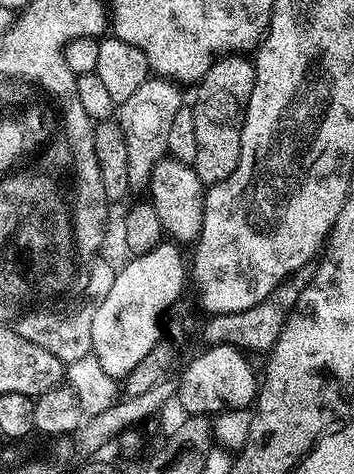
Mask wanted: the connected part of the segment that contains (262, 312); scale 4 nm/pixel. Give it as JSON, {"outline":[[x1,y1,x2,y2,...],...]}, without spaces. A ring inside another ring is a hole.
{"outline":[[314,263,300,267,285,281,280,282,263,301,256,303,256,307,248,307,248,311,215,313,207,316,205,318,206,326,202,329,205,344,207,346,232,345,236,349,249,351,251,354,265,354,274,346,276,339,280,339,280,331,284,331,286,321,294,310,294,304,300,299,304,287,308,287,312,283,317,270,317,264]]}

